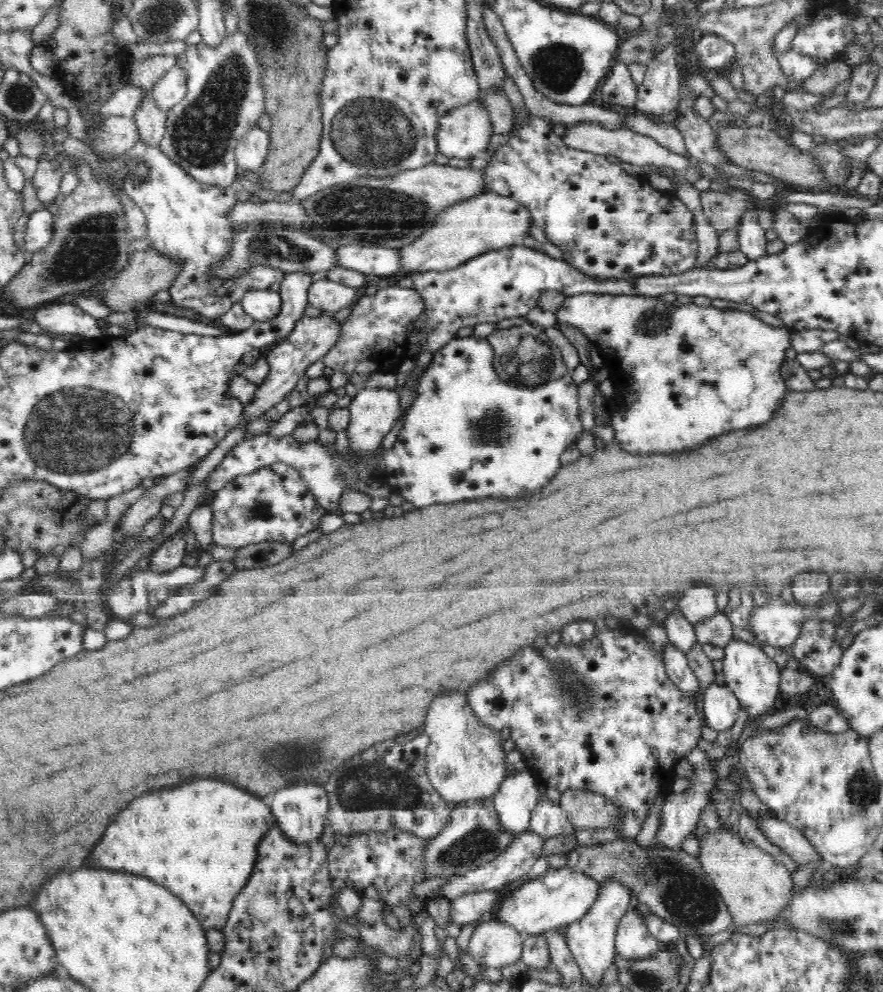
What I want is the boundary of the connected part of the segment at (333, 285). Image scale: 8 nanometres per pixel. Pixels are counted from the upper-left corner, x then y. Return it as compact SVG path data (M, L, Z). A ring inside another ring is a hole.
M325 278L310 285L307 302L327 314L334 314L352 302L356 303L359 296L359 290Z

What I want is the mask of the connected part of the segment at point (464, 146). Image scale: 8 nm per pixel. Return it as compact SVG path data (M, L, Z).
M479 99L449 110L439 122L436 134L440 154L450 158L472 159L488 147L494 132L489 111Z

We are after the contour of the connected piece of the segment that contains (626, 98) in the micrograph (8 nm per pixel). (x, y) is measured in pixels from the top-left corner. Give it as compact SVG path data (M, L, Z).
M617 60L602 84L602 98L612 104L634 107L637 99L637 87L628 71L628 65Z

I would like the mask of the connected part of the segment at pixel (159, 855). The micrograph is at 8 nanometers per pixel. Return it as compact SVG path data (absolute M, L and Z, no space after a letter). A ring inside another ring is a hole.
M218 780L190 782L190 786L178 786L178 790L158 790L158 794L144 794L142 798L130 802L130 806L108 826L100 844L96 845L86 862L88 866L106 869L107 872L122 870L124 873L148 876L182 899L202 927L221 929L228 920L234 899L254 870L258 844L272 823L275 823L275 818L267 800L250 796L240 788Z

